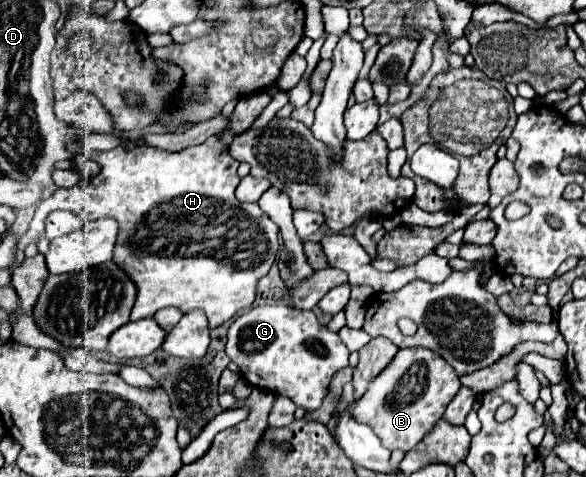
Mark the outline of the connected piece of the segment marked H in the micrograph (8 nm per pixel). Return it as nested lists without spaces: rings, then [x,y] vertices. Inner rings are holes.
[[[221,132],[211,136],[207,142],[181,152],[165,152],[155,148],[125,150],[123,146],[109,152],[93,152],[83,148],[79,142],[69,143],[66,148],[75,155],[87,154],[97,160],[103,166],[101,176],[91,178],[85,186],[57,190],[51,198],[39,204],[35,222],[43,222],[53,210],[75,212],[83,222],[105,216],[119,222],[119,240],[113,260],[123,266],[127,274],[131,274],[131,280],[139,290],[131,320],[149,318],[165,306],[175,306],[181,312],[201,308],[209,318],[209,328],[217,328],[235,312],[253,304],[257,296],[257,282],[275,262],[279,250],[279,226],[267,214],[263,214],[259,204],[243,204],[235,198],[235,188],[239,184],[239,162],[231,158],[229,142],[221,140]]]

